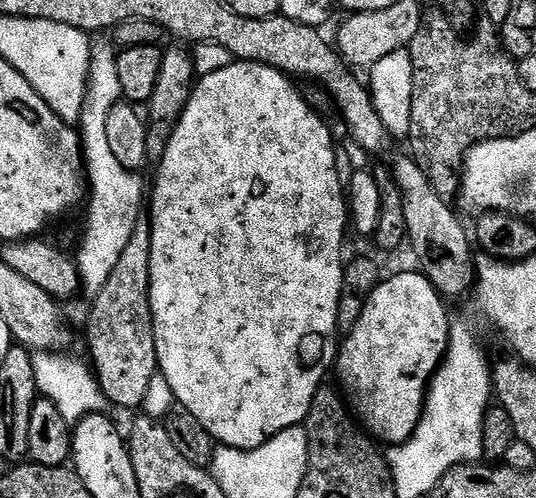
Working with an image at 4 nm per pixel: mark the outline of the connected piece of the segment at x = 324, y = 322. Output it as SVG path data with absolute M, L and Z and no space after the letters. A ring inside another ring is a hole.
M243 60L243 61L240 61L240 62L230 62L230 64L228 64L228 66L226 66L226 68L224 68L224 69L223 69L223 70L215 70L215 74L207 74L207 75L206 75L206 76L203 76L203 77L200 77L200 79L198 79L198 80L197 80L197 81L196 81L196 84L195 84L195 87L194 87L194 90L193 90L193 93L192 93L192 94L191 94L191 98L190 98L190 99L189 99L189 101L188 101L188 102L187 102L187 106L186 106L186 107L185 107L185 109L184 109L184 110L183 110L183 114L182 114L182 115L181 115L181 117L180 117L180 118L179 118L179 122L178 122L178 123L177 123L177 124L176 124L176 125L175 125L175 127L173 127L173 133L172 133L172 134L171 134L171 138L170 138L170 139L169 139L169 141L168 141L168 142L167 142L167 150L166 150L166 151L165 151L165 152L164 152L164 154L163 154L163 155L161 155L161 158L160 158L160 161L159 161L159 163L158 163L158 164L157 164L157 165L156 165L156 168L157 168L157 167L158 167L158 168L157 168L157 181L155 181L155 182L154 182L154 184L153 184L153 201L151 201L151 202L150 202L150 204L149 204L149 201L148 201L148 204L147 204L147 215L148 215L148 218L149 218L149 225L150 225L150 226L151 226L151 250L150 250L150 251L149 251L149 301L150 301L150 302L151 302L151 314L152 314L152 315L153 315L153 333L154 333L154 334L155 334L155 350L156 350L156 351L157 351L157 367L158 367L158 369L159 369L159 372L160 372L160 375L161 375L161 376L162 376L162 377L163 377L163 376L164 376L164 375L165 375L165 384L166 384L166 386L167 386L167 387L169 387L169 388L170 388L170 390L171 390L171 391L173 391L173 396L174 396L174 398L175 398L175 399L177 399L177 400L174 400L174 401L176 401L176 403L177 403L177 404L178 404L178 405L180 405L180 407L183 407L183 408L186 408L186 410L187 410L187 411L189 411L189 412L190 412L190 413L191 413L191 414L195 414L195 418L199 418L199 422L200 422L200 423L201 423L201 424L202 424L202 425L203 425L203 426L204 426L204 427L205 427L205 428L206 428L206 430L207 430L207 431L209 431L209 434L210 434L210 436L212 436L212 437L213 437L213 439L214 439L214 441L216 441L216 443L217 443L217 444L218 444L218 445L221 445L221 446L224 446L224 447L227 447L227 448L238 448L238 449L239 449L239 450L243 450L243 451L244 451L244 452L250 452L250 451L251 451L251 449L252 449L252 448L258 448L258 447L259 447L259 446L263 446L263 445L264 445L264 444L266 444L266 443L267 443L267 442L268 442L268 441L269 441L269 440L270 440L270 439L271 439L271 438L275 438L275 434L279 434L279 433L280 433L280 432L282 432L282 431L283 431L283 430L287 430L287 429L288 429L288 428L295 428L295 427L298 427L298 426L301 426L301 425L304 425L304 422L305 422L305 419L306 419L306 418L307 418L307 414L308 414L308 413L309 413L309 411L310 411L310 410L311 410L311 402L312 402L312 401L313 401L313 399L314 399L314 398L315 398L315 394L316 394L316 393L317 393L317 390L318 390L318 388L320 388L320 387L322 387L322 385L324 385L324 384L325 384L325 383L326 383L326 380L325 380L325 371L327 371L327 370L328 370L328 368L329 368L329 371L330 371L330 369L332 369L332 368L333 368L333 367L334 367L334 364L335 364L335 357L336 357L336 355L337 355L337 353L338 353L338 351L339 351L339 335L338 335L338 336L337 336L337 315L339 315L339 314L340 314L340 312L341 312L341 296L342 296L342 297L343 297L343 293L344 293L344 292L345 292L345 264L344 264L344 263L343 263L343 259L342 259L342 260L341 260L341 247L343 247L343 246L344 246L344 244L345 244L345 228L346 228L346 232L347 232L347 225L348 225L348 224L349 224L349 223L350 223L350 218L349 218L349 209L348 209L348 207L347 207L347 192L346 192L346 189L345 189L345 188L344 188L344 187L343 187L343 185L341 185L341 183L340 183L340 182L339 182L339 174L338 174L338 172L336 172L336 171L335 171L335 154L336 154L336 153L337 153L337 148L336 148L336 147L335 147L335 143L334 143L334 144L333 144L333 136L332 136L332 134L331 134L331 133L329 133L329 127L330 127L330 125L329 125L329 124L328 124L328 123L326 123L326 121L324 121L324 120L322 120L322 119L321 119L321 117L320 117L320 116L318 116L318 115L317 115L317 114L316 114L316 113L314 113L314 112L313 112L313 110L312 110L312 108L311 108L311 106L309 106L309 105L308 105L308 104L307 104L307 102L305 102L305 101L304 101L304 98L303 98L303 96L302 96L302 89L301 89L301 88L300 88L300 87L298 87L298 85L297 85L297 86L295 86L295 85L293 85L293 84L296 84L296 83L294 83L294 81L293 81L293 80L292 80L292 79L290 79L290 77L288 77L288 76L286 76L286 75L285 75L285 73L284 73L284 72L280 72L280 70L278 70L278 69L277 69L277 68L272 68L272 67L271 67L271 66L267 66L267 65L266 65L266 64L256 64L256 63L255 63L255 62L247 62L247 61L246 61L246 60ZM265 168L321 168L321 170L265 170Z

